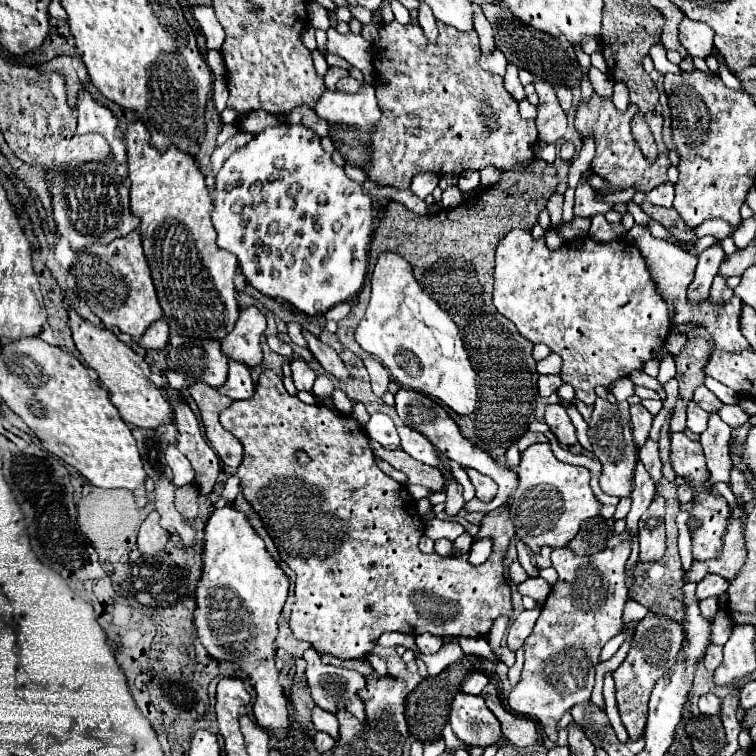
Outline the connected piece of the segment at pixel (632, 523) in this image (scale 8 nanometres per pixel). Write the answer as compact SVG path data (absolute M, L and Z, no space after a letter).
M636 465L636 475L634 475L634 491L632 491L632 509L628 513L628 529L630 533L638 533L638 519L642 517L642 513L648 509L648 505L652 503L656 489L652 479L648 477L644 465Z

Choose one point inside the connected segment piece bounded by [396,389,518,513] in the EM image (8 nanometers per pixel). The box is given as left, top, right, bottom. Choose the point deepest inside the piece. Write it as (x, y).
(417, 410)

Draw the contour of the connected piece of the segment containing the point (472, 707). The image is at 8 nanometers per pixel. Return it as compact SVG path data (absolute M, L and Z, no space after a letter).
M458 693L452 701L450 727L458 739L476 747L490 747L502 741L502 727L480 695Z

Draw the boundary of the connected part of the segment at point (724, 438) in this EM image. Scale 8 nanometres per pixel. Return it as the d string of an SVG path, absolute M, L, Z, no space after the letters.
M710 413L708 429L700 435L700 445L704 449L708 471L714 483L722 481L730 485L732 459L728 443L730 443L730 425L726 425L716 413Z

